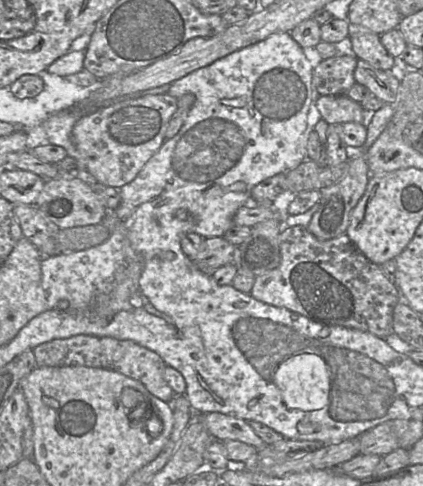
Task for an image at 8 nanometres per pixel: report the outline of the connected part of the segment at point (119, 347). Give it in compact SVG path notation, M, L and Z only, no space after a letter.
M76 335L65 339L54 339L33 350L38 367L87 366L119 372L140 381L148 391L164 402L172 402L175 393L164 378L166 363L156 352L132 340L112 337Z

